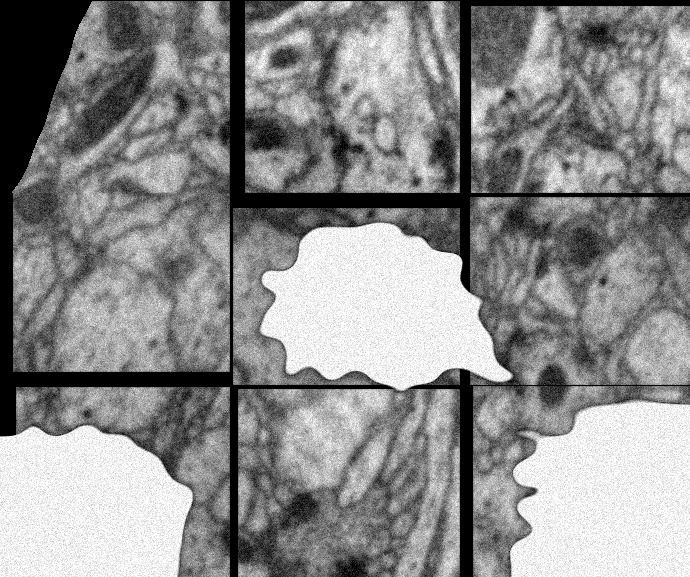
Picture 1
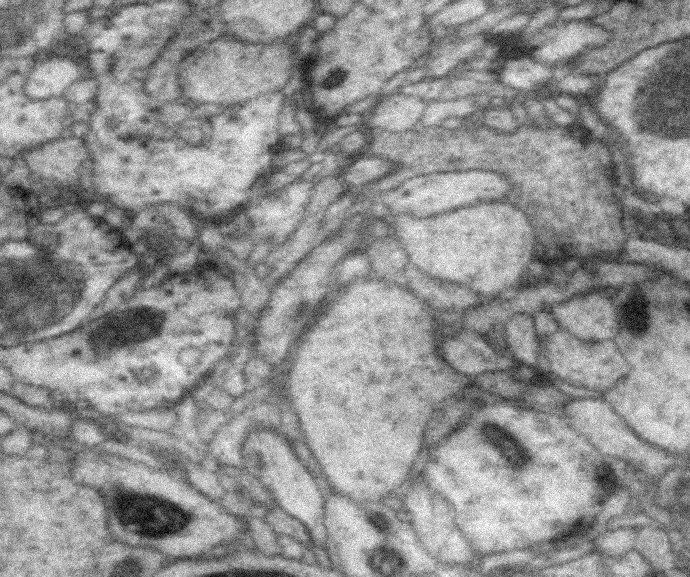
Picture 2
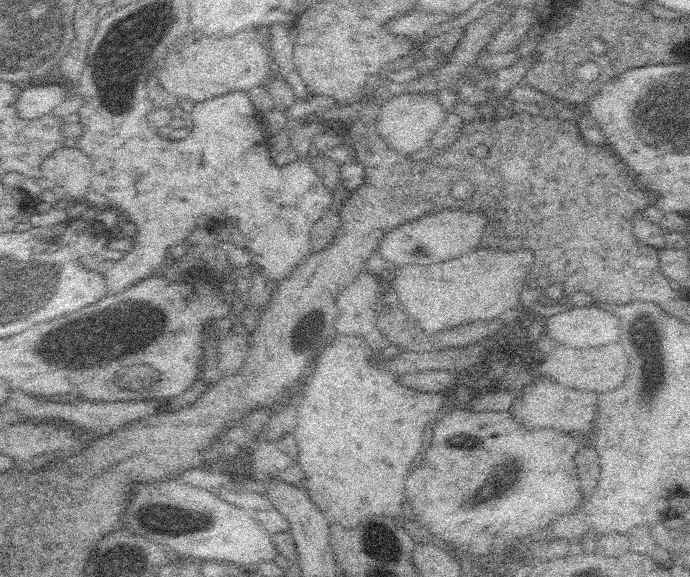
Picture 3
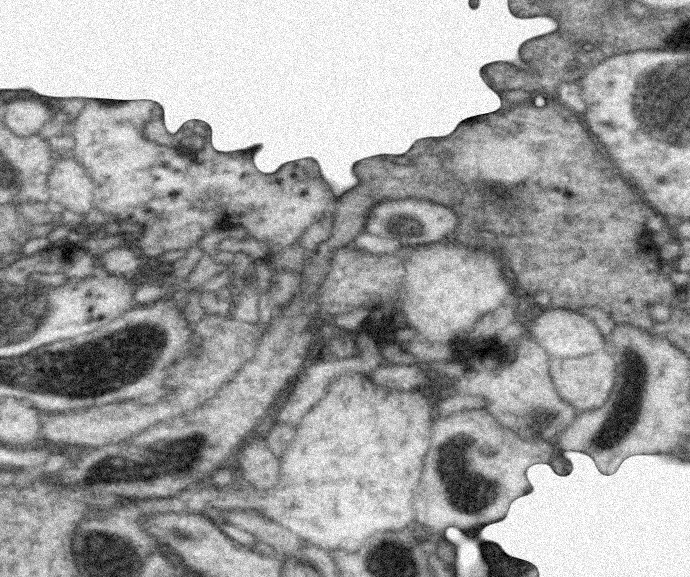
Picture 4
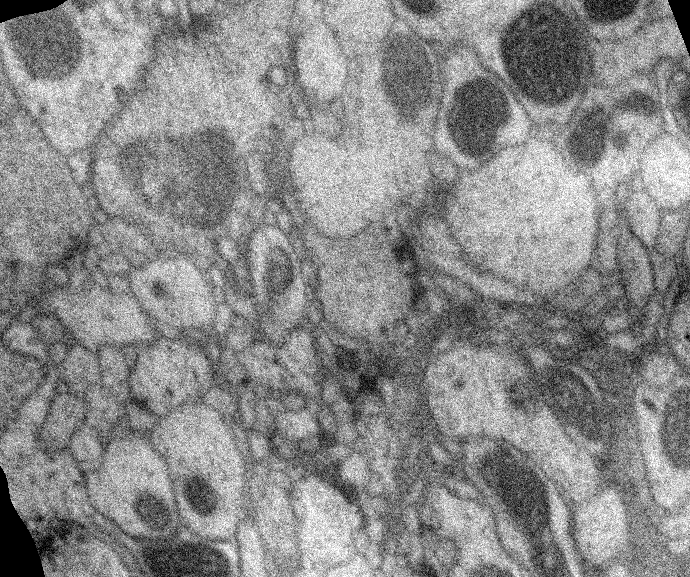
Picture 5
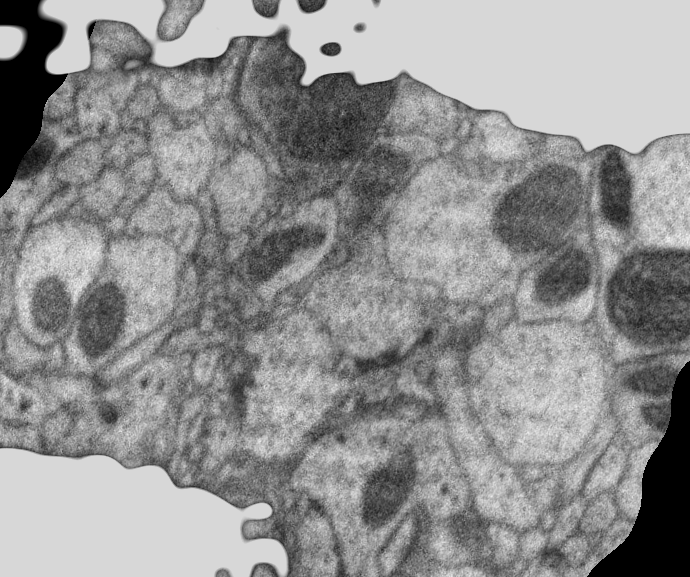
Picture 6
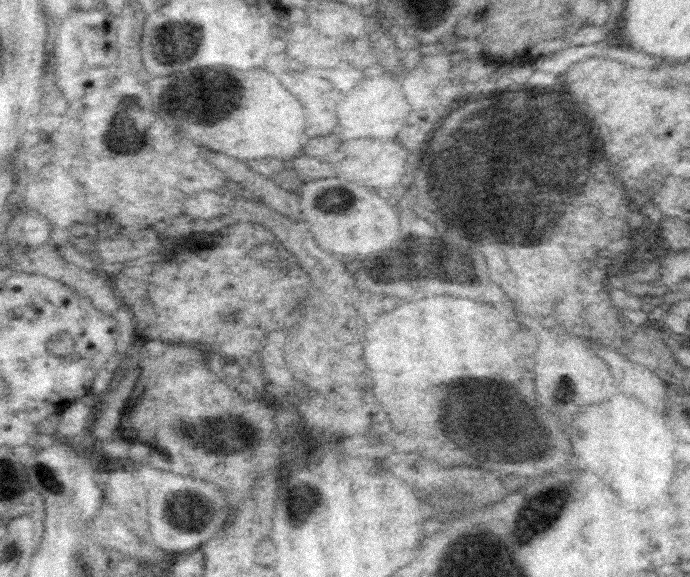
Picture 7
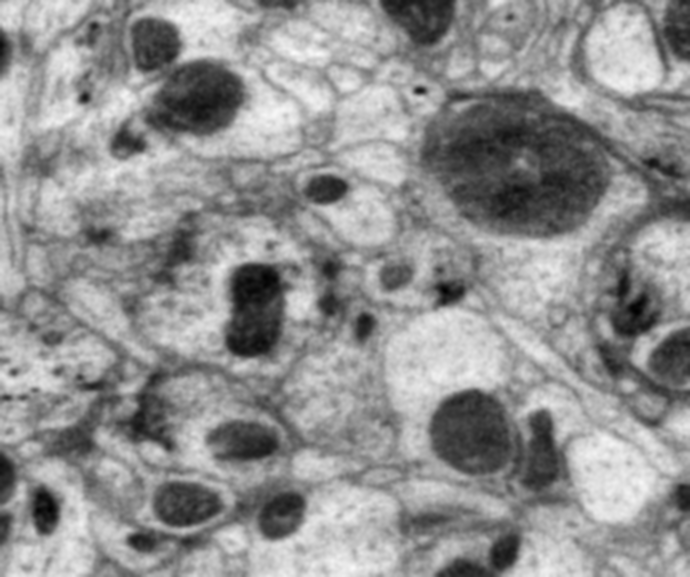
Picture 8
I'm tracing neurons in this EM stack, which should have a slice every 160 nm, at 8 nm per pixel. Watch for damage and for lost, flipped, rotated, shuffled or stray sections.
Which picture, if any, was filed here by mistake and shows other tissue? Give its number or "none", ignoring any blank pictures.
none

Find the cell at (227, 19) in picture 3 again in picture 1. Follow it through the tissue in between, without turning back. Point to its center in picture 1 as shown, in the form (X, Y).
(661, 353)

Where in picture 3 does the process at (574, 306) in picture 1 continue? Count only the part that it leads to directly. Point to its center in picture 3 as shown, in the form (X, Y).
(167, 188)

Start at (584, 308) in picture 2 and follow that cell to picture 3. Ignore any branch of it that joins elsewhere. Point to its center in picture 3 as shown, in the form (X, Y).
(587, 330)

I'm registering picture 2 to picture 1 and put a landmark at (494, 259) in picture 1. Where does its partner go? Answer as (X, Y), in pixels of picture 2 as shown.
(241, 193)

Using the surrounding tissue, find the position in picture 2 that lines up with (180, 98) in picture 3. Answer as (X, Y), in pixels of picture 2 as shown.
(198, 110)

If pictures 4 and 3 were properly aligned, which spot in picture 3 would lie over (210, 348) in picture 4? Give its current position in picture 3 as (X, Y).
(201, 347)

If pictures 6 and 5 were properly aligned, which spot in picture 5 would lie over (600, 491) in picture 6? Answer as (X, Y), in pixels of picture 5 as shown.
(665, 229)

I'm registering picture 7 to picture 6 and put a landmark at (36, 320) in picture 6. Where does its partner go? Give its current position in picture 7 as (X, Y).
(169, 28)

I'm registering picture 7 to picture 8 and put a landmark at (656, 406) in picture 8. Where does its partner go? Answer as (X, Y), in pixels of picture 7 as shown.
(688, 383)

